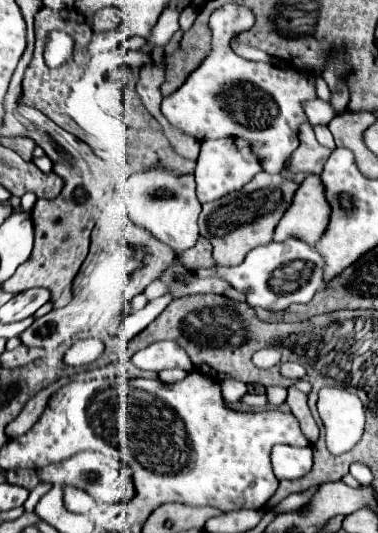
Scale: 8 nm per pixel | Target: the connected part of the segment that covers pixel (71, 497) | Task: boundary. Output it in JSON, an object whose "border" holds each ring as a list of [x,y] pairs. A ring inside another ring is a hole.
{"border":[[[65,487],[65,505],[69,511],[75,511],[75,505],[91,505],[93,499],[81,491],[81,489],[75,489],[75,487]]]}

